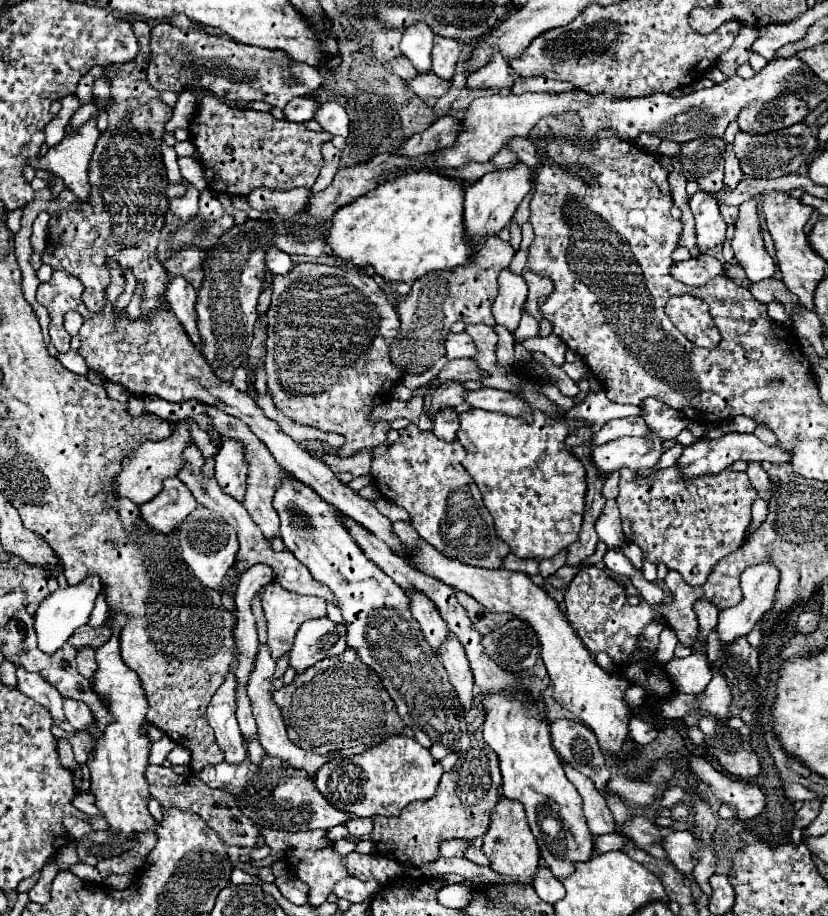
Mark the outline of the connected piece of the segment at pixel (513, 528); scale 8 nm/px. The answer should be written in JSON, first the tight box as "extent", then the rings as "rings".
{"extent":[458,408,586,558],"rings":[[[468,408],[460,412],[458,442],[466,450],[462,466],[474,478],[488,512],[494,518],[498,536],[510,546],[518,558],[552,558],[560,550],[568,548],[578,538],[582,512],[584,512],[584,490],[586,472],[582,462],[572,456],[564,444],[568,432],[568,420],[554,420],[546,414],[532,412],[534,420],[526,422],[522,416],[510,416],[504,412],[486,412]]]}

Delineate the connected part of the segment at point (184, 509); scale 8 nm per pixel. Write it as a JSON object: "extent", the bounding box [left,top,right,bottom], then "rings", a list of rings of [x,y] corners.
{"extent":[140,478,196,534],"rings":[[[166,478],[162,492],[150,502],[142,504],[140,516],[154,530],[170,534],[196,506],[196,498],[180,478]]]}

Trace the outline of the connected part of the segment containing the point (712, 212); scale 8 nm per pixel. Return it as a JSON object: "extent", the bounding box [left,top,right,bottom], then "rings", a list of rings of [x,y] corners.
{"extent":[690,190,728,254],"rings":[[[698,190],[690,198],[690,210],[696,220],[696,240],[698,240],[698,250],[702,254],[726,240],[728,226],[722,220],[718,212],[718,200],[712,194]]]}

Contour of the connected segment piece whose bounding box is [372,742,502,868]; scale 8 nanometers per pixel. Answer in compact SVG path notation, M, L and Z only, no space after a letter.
M472 742L470 750L460 754L454 768L444 772L438 792L426 802L408 804L394 818L372 818L374 832L372 842L380 856L388 856L402 864L412 862L414 866L428 864L438 858L438 844L450 838L474 838L488 832L490 814L500 798L500 768L496 752L484 742Z

